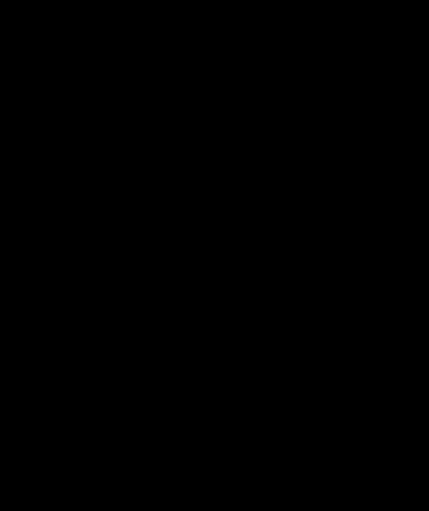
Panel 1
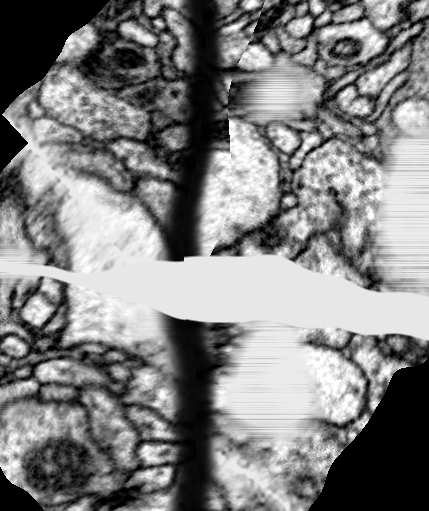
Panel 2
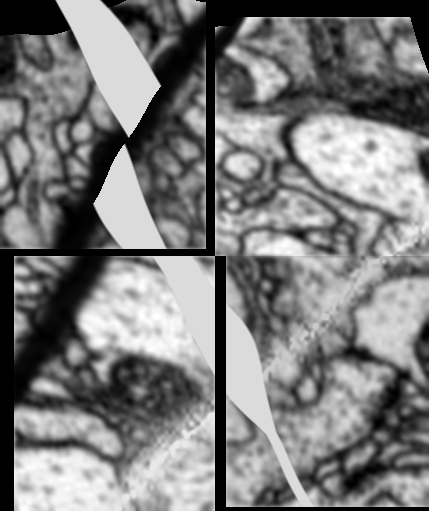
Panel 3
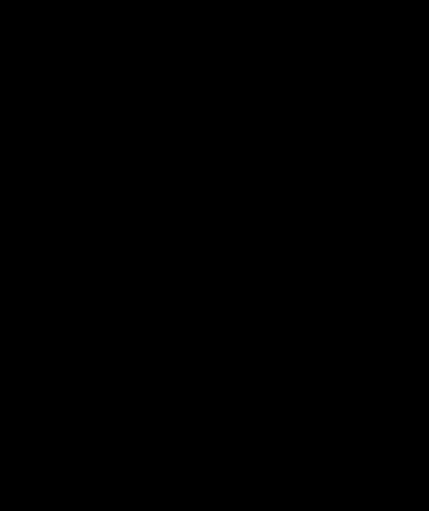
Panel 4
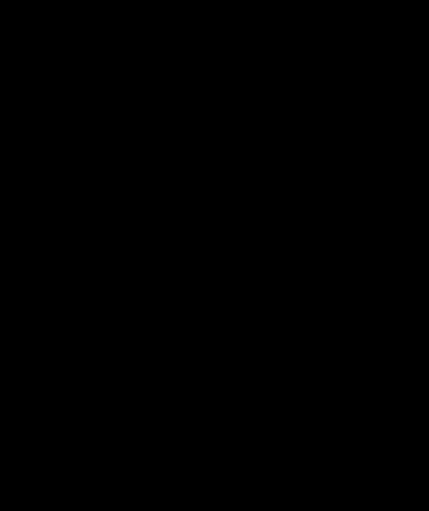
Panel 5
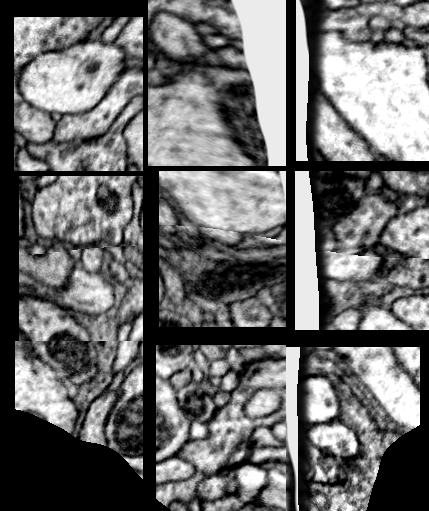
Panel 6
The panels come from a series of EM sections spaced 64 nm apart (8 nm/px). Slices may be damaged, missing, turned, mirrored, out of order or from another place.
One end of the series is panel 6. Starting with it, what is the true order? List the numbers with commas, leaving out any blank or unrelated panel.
6, 2, 3

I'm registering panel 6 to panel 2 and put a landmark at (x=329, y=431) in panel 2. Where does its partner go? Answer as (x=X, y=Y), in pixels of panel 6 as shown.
(x=49, y=45)

